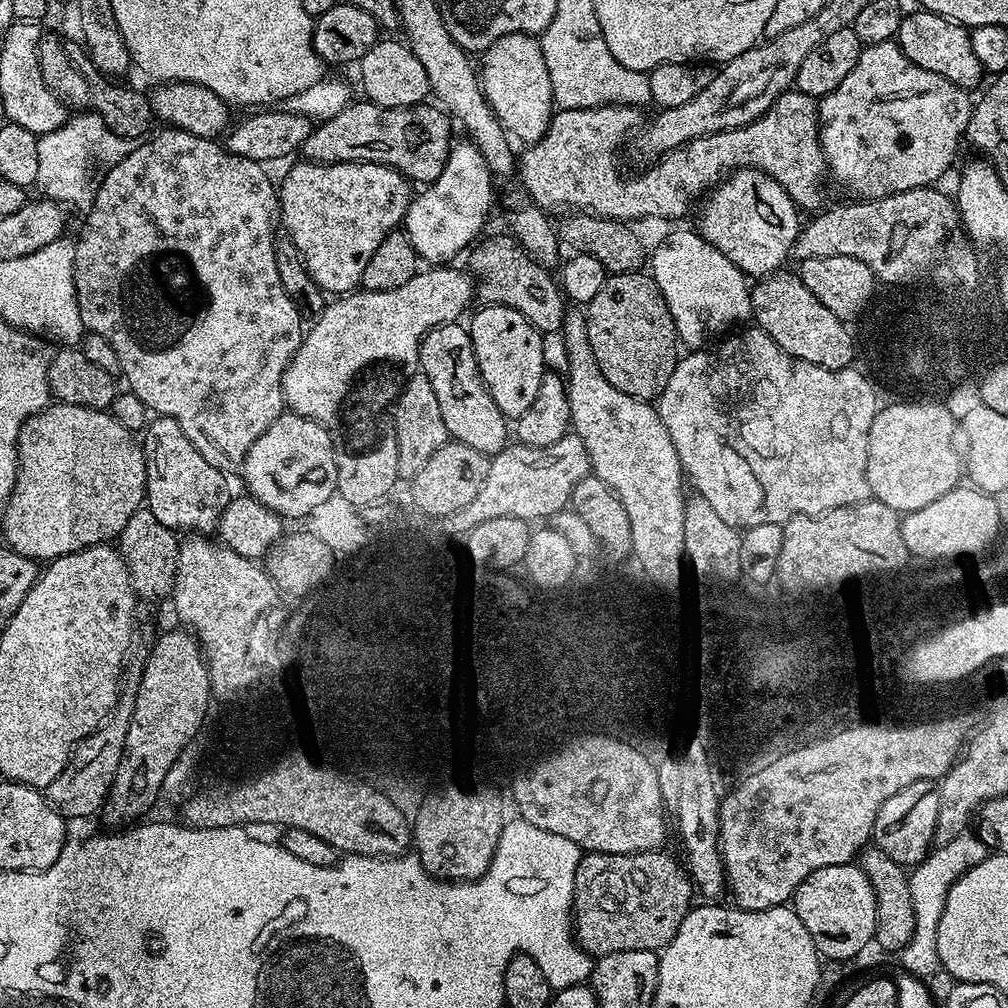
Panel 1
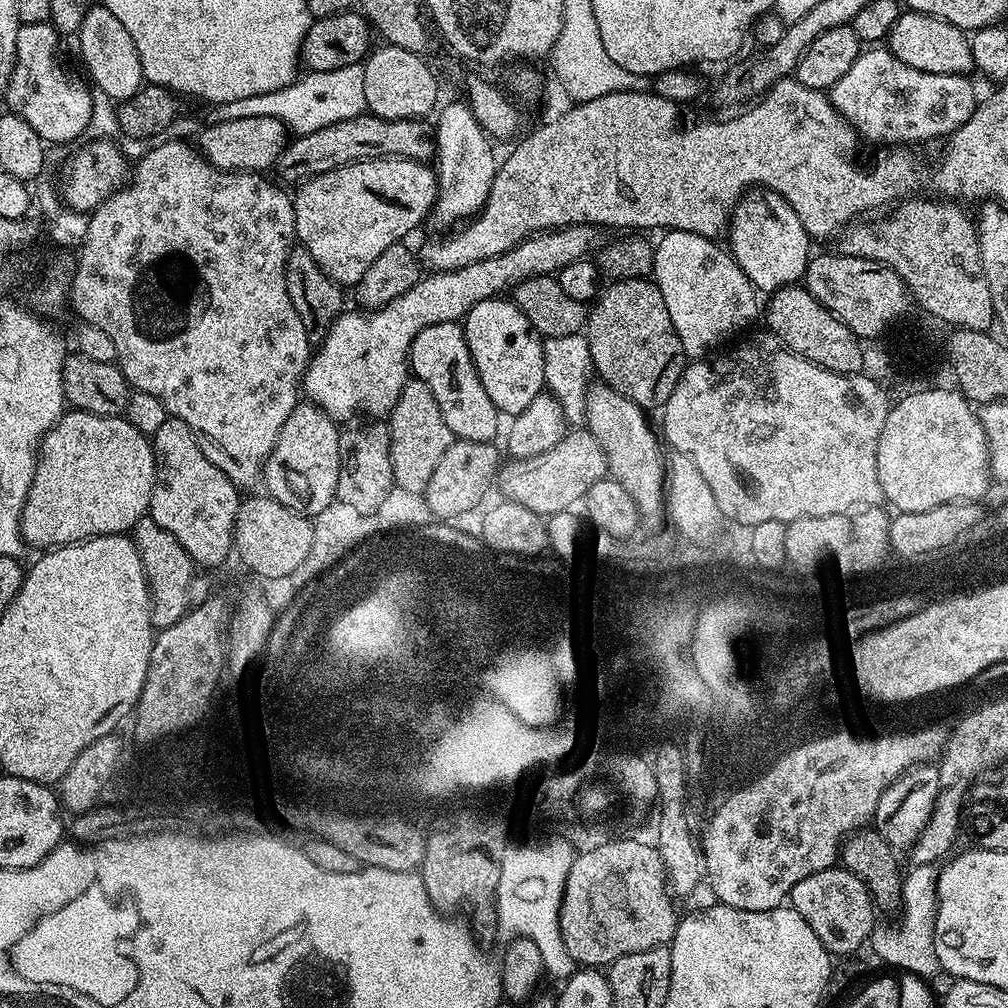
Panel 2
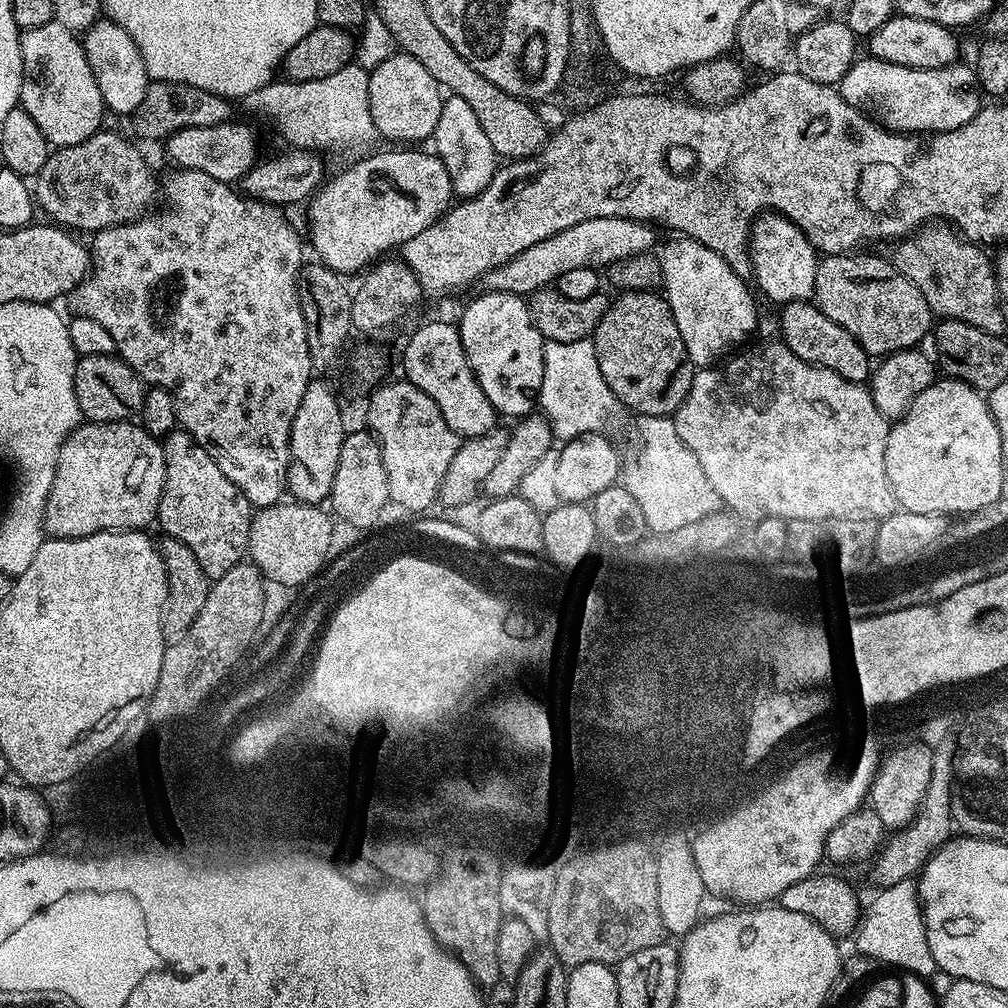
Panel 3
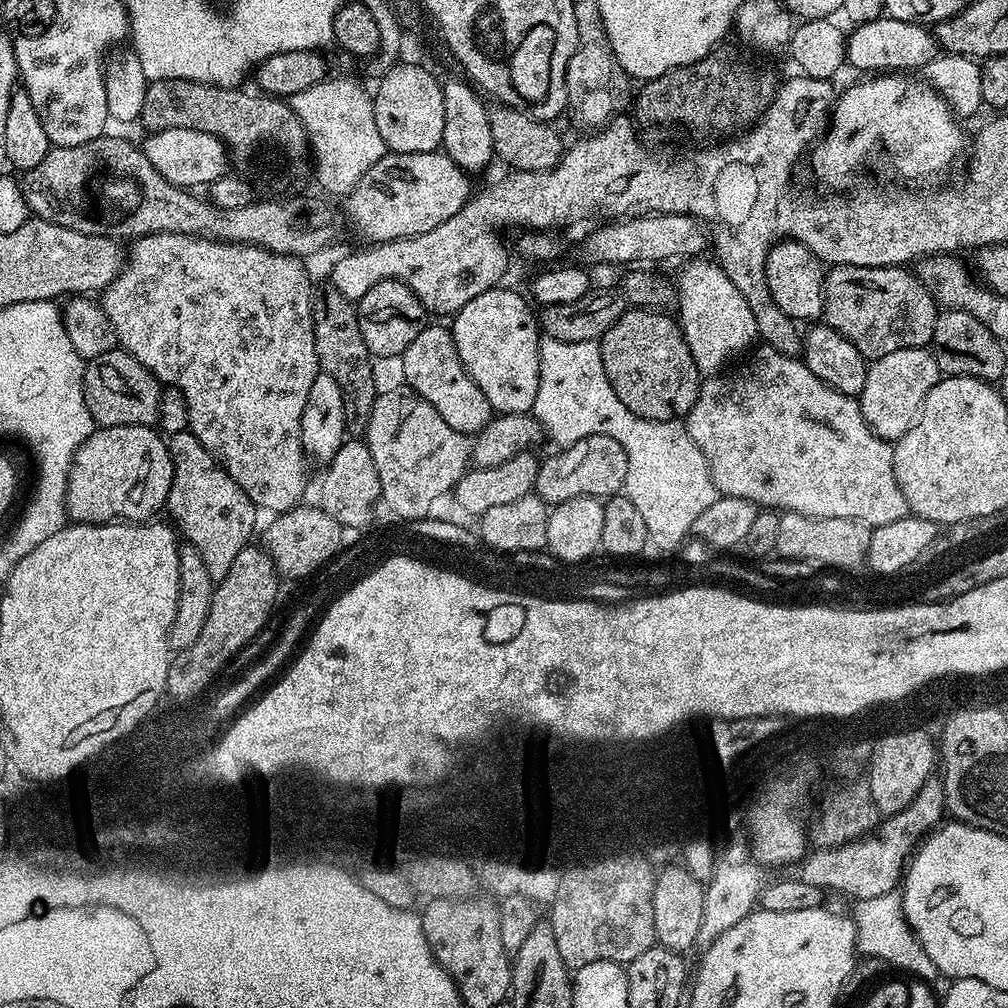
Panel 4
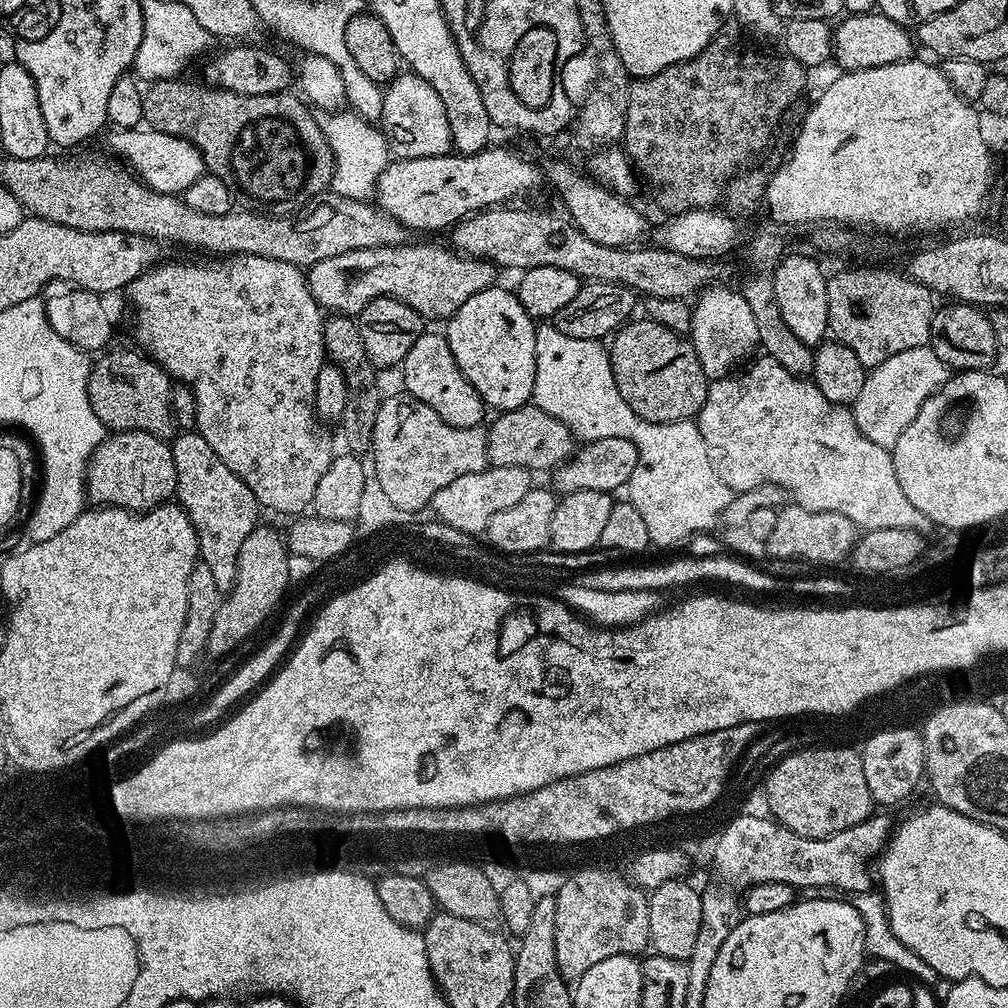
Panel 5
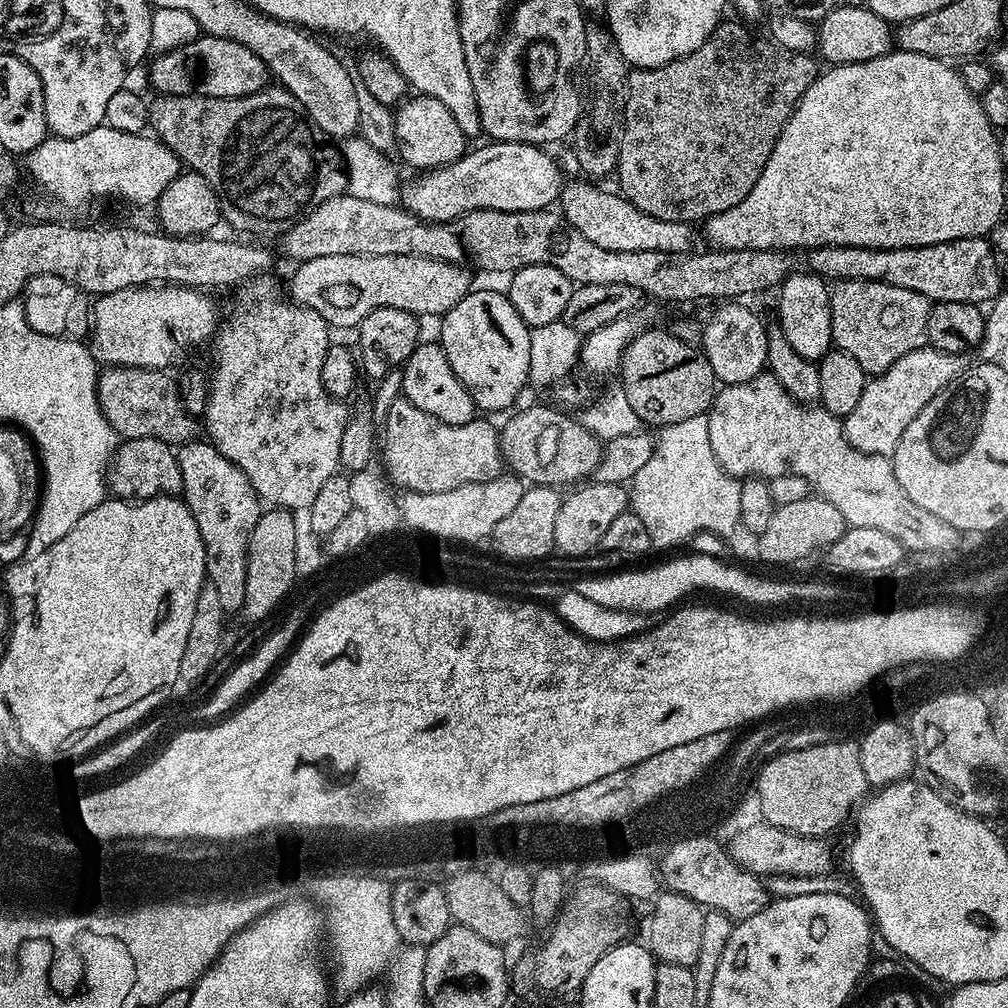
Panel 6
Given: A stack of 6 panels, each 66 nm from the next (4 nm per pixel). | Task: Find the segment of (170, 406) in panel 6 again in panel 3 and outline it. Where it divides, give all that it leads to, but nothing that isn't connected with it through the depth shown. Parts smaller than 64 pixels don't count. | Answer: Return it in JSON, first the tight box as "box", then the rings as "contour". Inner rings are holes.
{"box":[74,356,146,424],"contour":[[[82,356],[74,370],[74,394],[78,398],[81,417],[94,424],[131,421],[144,405],[146,385],[125,360],[110,356]]]}

